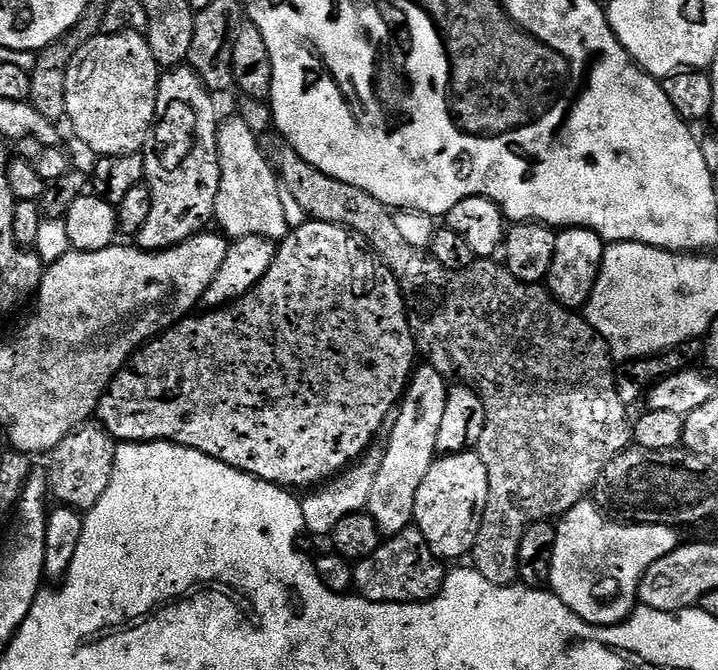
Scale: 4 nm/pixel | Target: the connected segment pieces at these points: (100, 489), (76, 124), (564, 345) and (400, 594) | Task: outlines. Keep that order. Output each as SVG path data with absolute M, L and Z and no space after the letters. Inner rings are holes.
M99 422L81 424L74 429L50 453L52 461L46 467L46 475L51 495L57 496L61 505L74 508L81 514L87 513L98 502L98 498L106 494L106 486L110 486L117 447L118 441Z
M101 34L82 45L66 70L66 120L72 123L75 139L81 140L97 157L139 153L147 145L154 126L130 124L130 112L122 112L122 46L146 46L147 35L118 38Z
M287 146L281 148L281 152L274 156L274 164L278 169L279 179L285 184L287 193L289 190L293 198L296 199L297 206L305 212L305 217L321 220L322 222L330 222L331 224L341 224L343 228L348 228L351 232L357 232L378 253L381 260L388 265L390 271L394 274L394 278L400 287L400 293L404 295L404 303L408 310L408 321L416 337L417 353L423 359L425 356L428 359L425 361L434 370L438 370L438 374L442 374L446 378L457 376L460 379L457 381L475 388L484 397L488 421L486 421L484 428L480 432L478 451L482 462L486 462L488 467L490 498L486 502L486 510L482 514L482 526L478 530L478 538L472 547L470 560L476 571L482 574L482 578L486 578L495 584L515 585L520 574L518 554L522 546L522 538L526 534L528 527L535 524L537 520L551 521L553 518L559 518L564 513L569 512L577 502L589 495L588 491L592 487L593 491L601 483L602 477L609 471L610 465L615 461L616 457L629 447L632 438L630 416L628 420L628 412L624 409L627 408L626 402L620 396L620 388L618 383L616 384L616 372L612 369L614 357L610 351L608 341L603 340L596 333L596 329L588 323L587 319L579 311L567 308L565 304L560 303L543 283L527 284L519 281L518 278L514 278L503 263L498 262L498 264L495 264L497 262L495 259L477 259L476 263L470 265L466 270L446 270L446 266L442 266L442 262L434 259L425 249L418 246L410 246L410 242L406 242L406 238L402 238L402 233L398 231L398 226L394 226L394 215L387 204L378 202L378 198L366 194L366 190L362 190L358 186L350 186L350 182L338 182L338 178L330 178L326 174L322 174L322 170L310 166L294 149Z
M415 526L401 530L397 536L388 536L374 554L355 561L354 588L359 595L379 604L414 604L433 600L444 586L445 565L433 554L426 538Z

